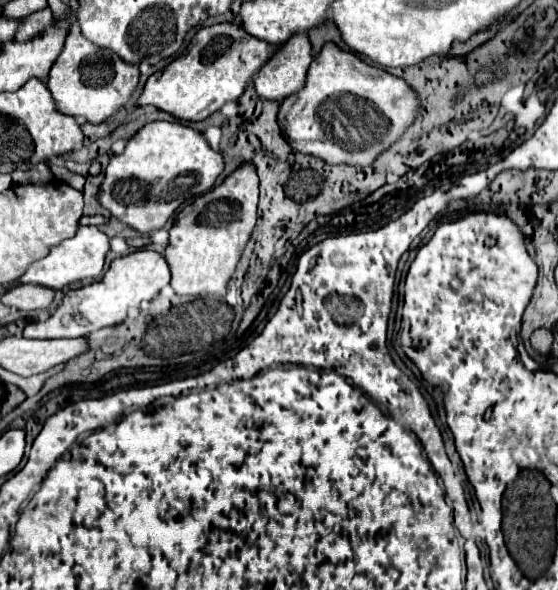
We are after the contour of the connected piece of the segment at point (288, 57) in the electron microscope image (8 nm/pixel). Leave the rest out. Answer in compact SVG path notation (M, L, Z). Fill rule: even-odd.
M293 34L257 72L253 80L257 94L281 102L285 96L301 90L311 60L313 54L307 34Z

